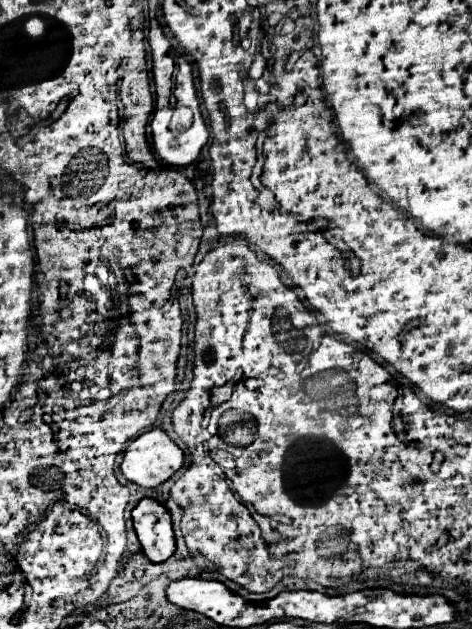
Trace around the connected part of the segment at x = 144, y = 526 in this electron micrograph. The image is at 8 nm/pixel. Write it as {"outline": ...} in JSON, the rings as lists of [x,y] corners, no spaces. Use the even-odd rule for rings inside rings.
{"outline":[[[140,500],[140,504],[132,510],[132,520],[142,552],[150,562],[158,564],[174,554],[176,540],[172,532],[172,518],[158,500]]]}

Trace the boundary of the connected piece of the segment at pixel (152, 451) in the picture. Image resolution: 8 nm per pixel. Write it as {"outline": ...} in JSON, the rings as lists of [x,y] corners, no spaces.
{"outline":[[[152,428],[128,444],[120,470],[126,476],[126,480],[130,480],[130,482],[134,482],[142,488],[156,488],[158,484],[162,484],[170,476],[174,476],[180,470],[182,462],[184,462],[184,452],[168,438],[168,434],[162,428]]]}

